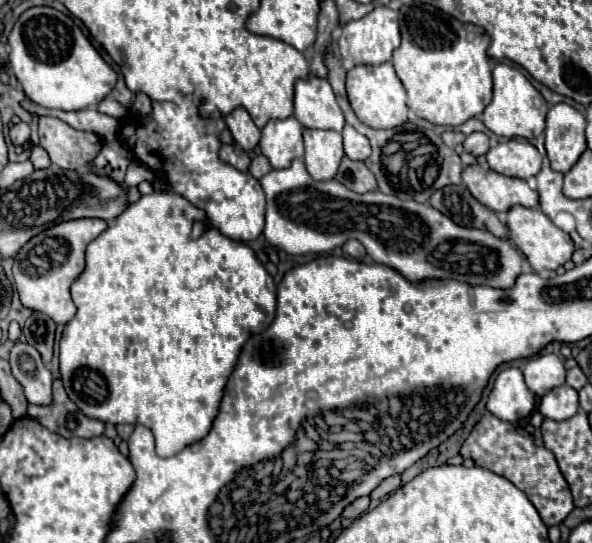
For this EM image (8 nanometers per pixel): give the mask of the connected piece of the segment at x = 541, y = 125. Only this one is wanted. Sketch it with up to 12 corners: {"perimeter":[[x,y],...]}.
{"perimeter":[[509,64],[493,68],[481,122],[505,138],[533,140],[549,104]]}

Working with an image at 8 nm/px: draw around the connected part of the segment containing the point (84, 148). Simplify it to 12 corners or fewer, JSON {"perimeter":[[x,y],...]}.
{"perimeter":[[51,116],[39,138],[51,162],[89,170],[103,148],[97,134]]}

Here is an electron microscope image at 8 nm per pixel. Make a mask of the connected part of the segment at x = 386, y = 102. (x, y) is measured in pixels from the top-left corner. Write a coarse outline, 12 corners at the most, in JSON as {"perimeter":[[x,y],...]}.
{"perimeter":[[391,62],[347,72],[347,96],[371,128],[407,122]]}

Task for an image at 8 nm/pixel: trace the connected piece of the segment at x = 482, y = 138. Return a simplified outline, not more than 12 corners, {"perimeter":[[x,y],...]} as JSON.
{"perimeter":[[473,132],[463,148],[473,156],[487,154],[489,136]]}

